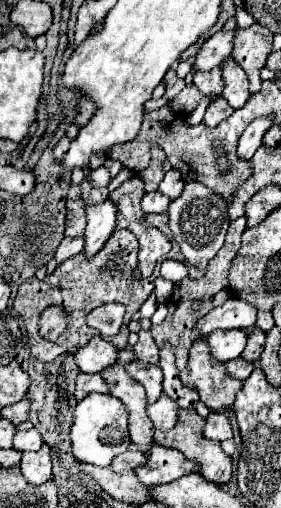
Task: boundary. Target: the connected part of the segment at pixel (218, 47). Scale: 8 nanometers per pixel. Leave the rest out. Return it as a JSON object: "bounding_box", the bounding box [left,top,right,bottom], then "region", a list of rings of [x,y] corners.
{"bounding_box":[196,30,234,70],"region":[[[234,30],[230,32],[216,32],[212,38],[208,38],[198,54],[196,54],[196,70],[212,70],[214,66],[220,66],[224,62],[224,58],[230,58],[232,54],[232,44],[234,42]]]}

